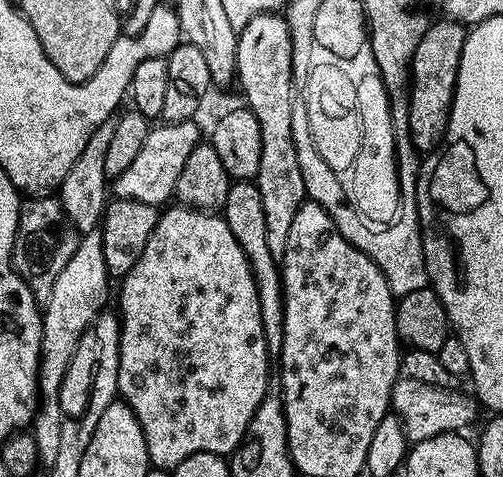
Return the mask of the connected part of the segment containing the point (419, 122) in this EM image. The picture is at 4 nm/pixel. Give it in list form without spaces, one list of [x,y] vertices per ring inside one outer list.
[[[447,19],[433,20],[422,35],[412,56],[410,66],[410,92],[408,114],[410,115],[410,139],[422,155],[433,153],[444,141],[452,100],[456,94],[458,67],[464,50],[465,26]]]

